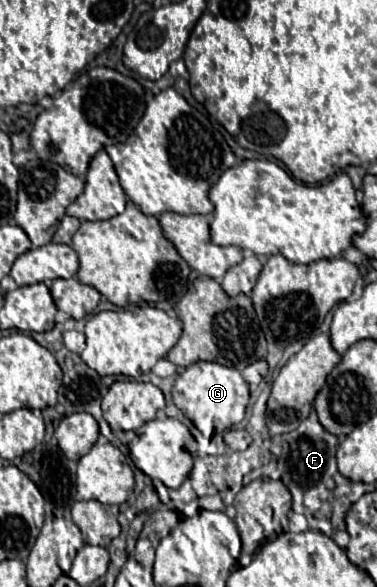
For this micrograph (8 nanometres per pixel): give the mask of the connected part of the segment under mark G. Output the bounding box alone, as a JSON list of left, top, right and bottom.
[173,361,249,439]

